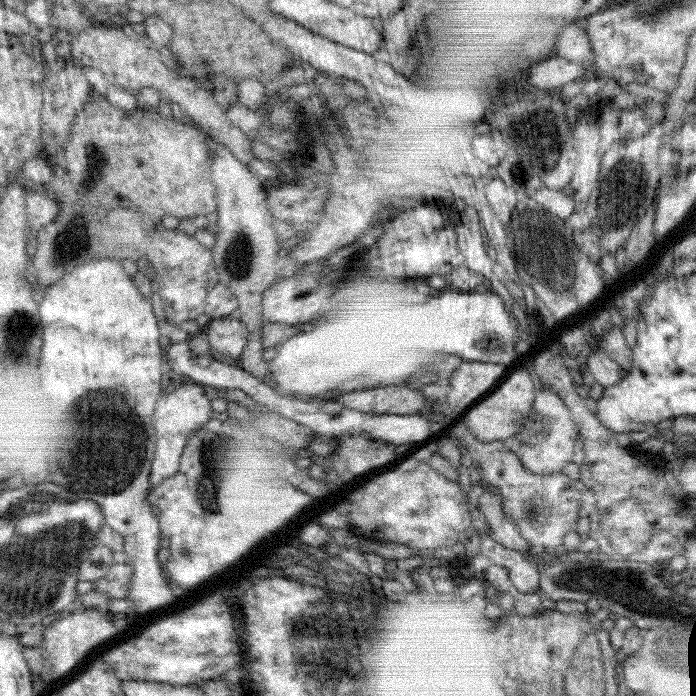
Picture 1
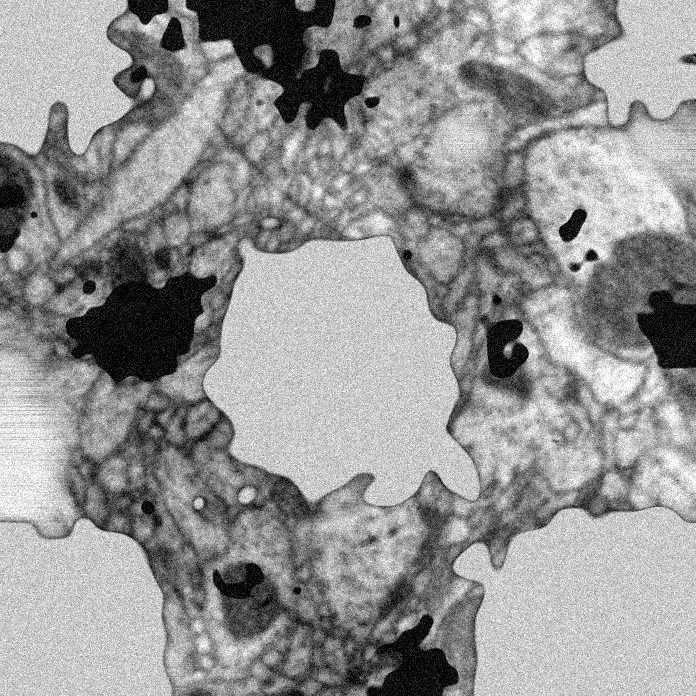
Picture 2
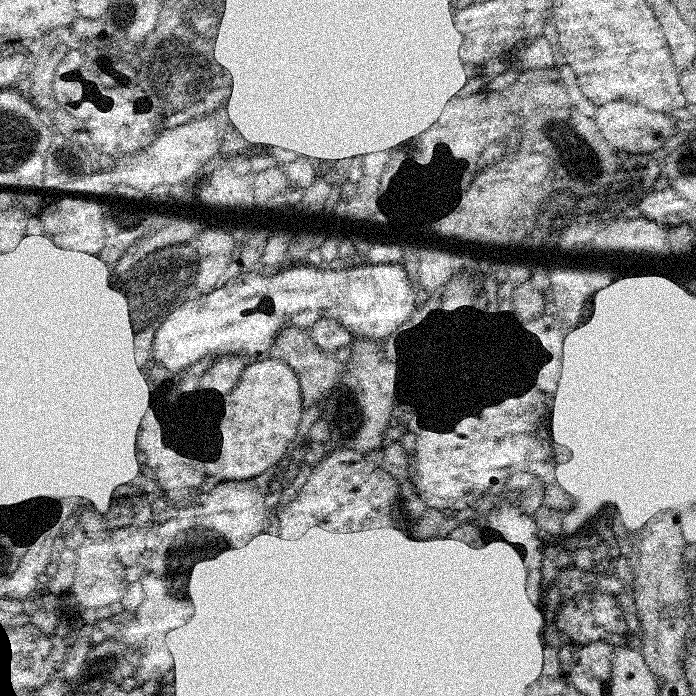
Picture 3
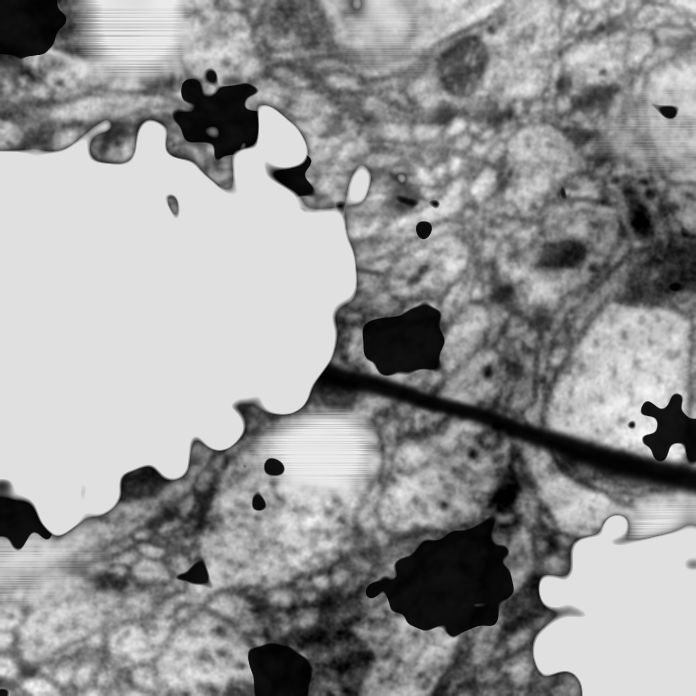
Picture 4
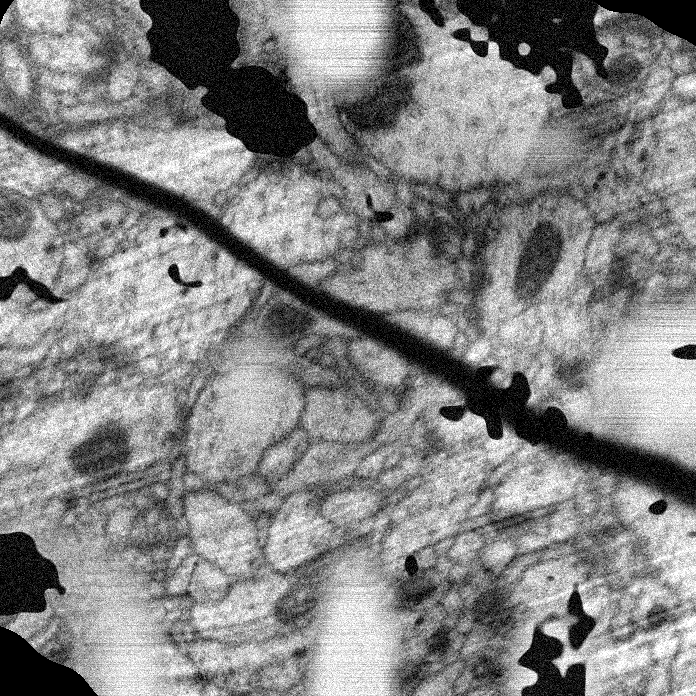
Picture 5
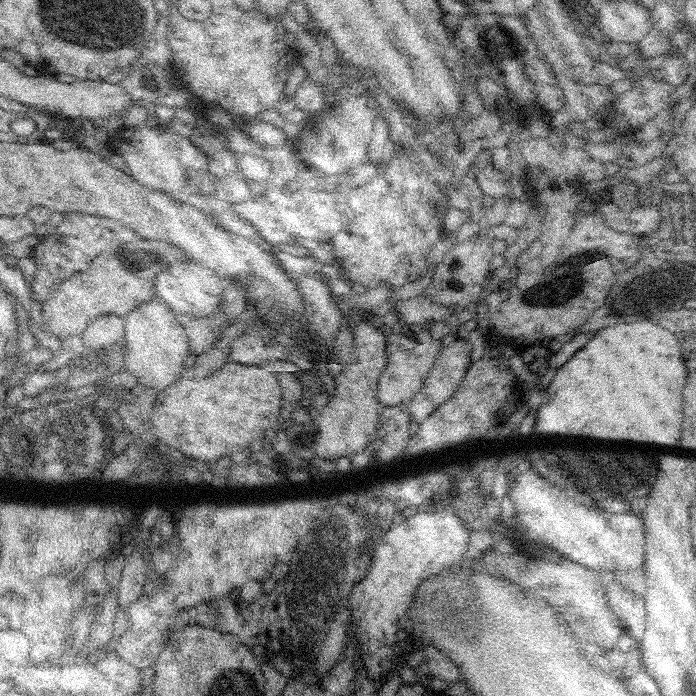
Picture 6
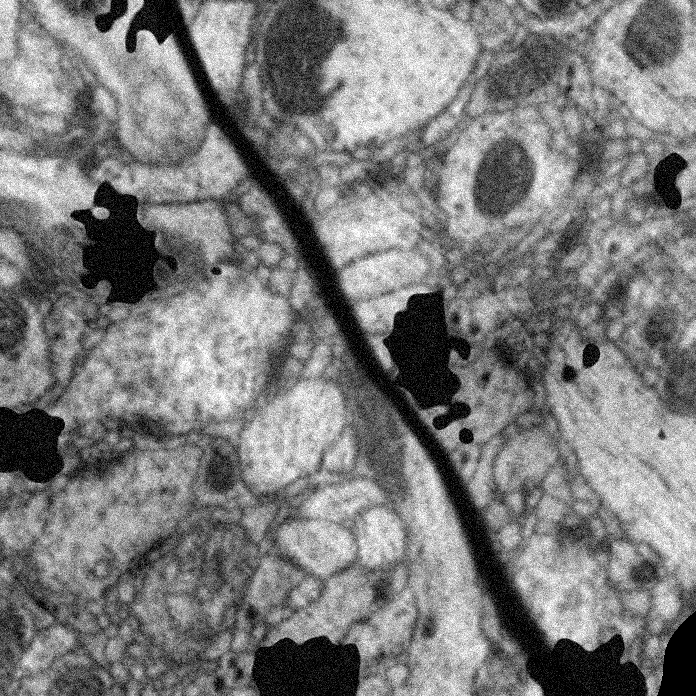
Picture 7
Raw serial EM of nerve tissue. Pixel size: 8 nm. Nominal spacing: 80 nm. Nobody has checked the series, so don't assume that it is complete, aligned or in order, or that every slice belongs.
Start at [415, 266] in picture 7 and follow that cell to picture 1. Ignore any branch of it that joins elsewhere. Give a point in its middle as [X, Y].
[227, 336]

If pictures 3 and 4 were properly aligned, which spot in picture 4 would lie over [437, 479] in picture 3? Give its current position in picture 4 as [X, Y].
[396, 509]

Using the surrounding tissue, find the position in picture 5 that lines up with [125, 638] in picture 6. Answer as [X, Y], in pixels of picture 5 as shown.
[3, 344]

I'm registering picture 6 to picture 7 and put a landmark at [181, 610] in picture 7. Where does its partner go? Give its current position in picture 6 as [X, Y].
[21, 455]

